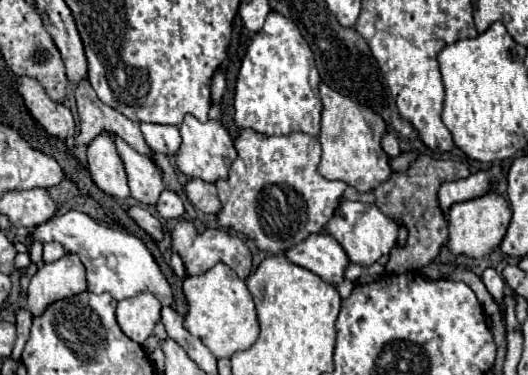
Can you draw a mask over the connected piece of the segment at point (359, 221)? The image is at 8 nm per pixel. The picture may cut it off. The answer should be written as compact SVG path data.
M342 201L334 217L326 223L324 233L332 235L342 245L350 263L368 267L376 263L380 255L388 255L388 251L394 247L398 239L398 225L394 219L386 217L376 205L368 205L360 201Z

